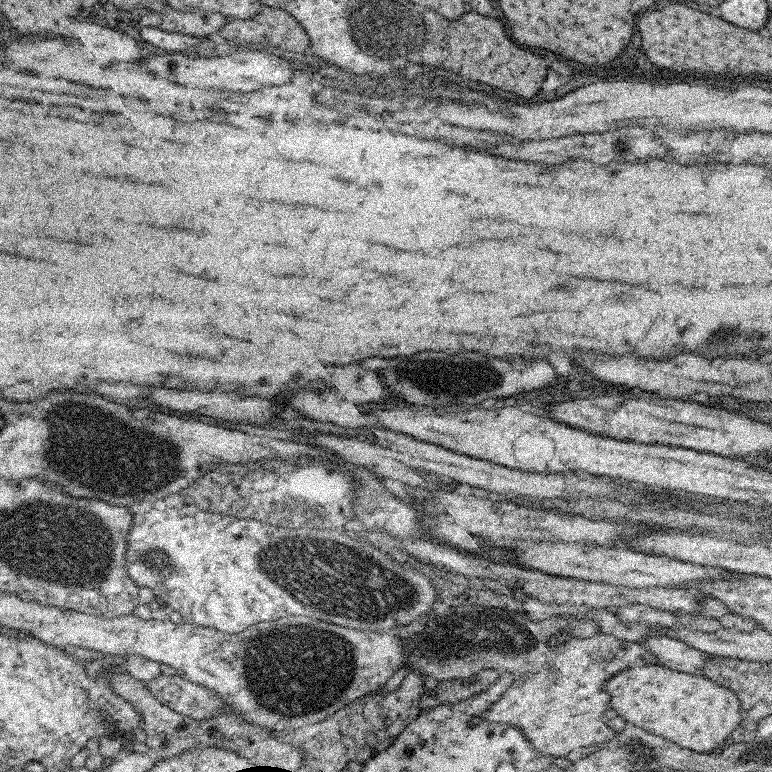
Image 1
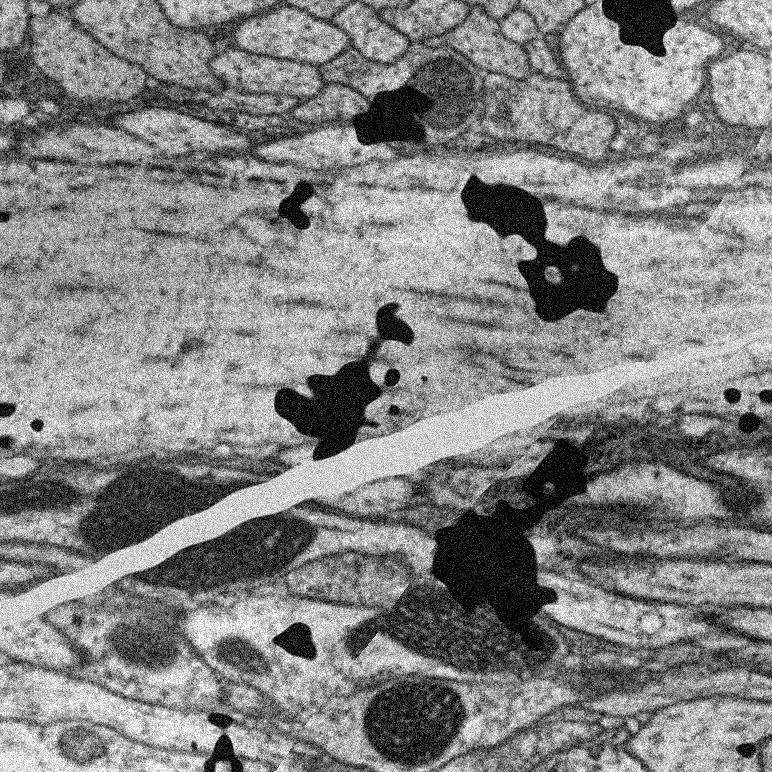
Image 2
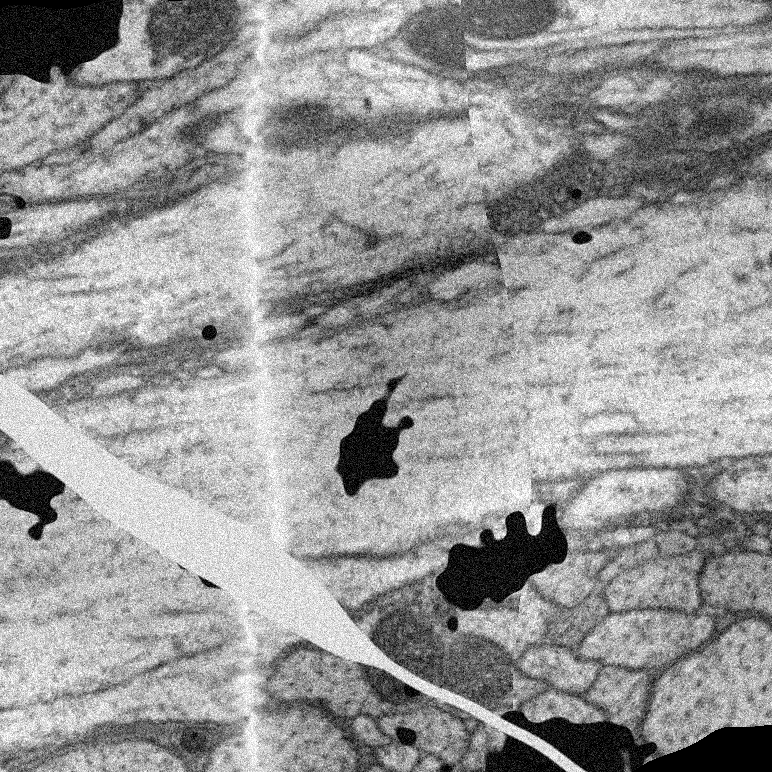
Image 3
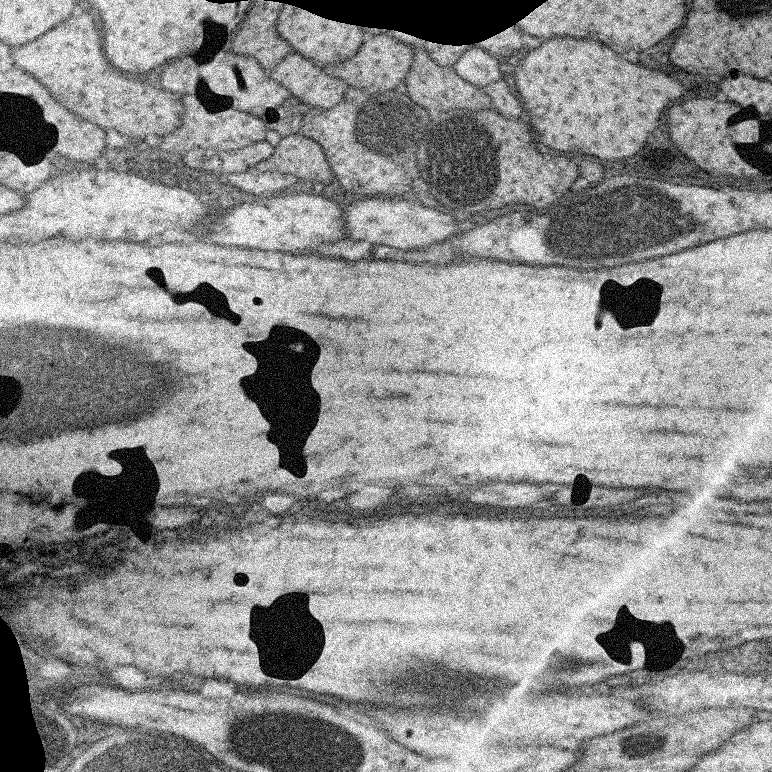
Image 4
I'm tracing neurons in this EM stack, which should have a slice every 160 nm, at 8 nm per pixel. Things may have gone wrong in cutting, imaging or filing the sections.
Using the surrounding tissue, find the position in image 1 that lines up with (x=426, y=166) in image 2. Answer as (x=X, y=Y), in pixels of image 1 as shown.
(x=350, y=98)

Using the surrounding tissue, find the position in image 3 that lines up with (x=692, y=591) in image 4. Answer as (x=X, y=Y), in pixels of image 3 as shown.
(x=115, y=273)

